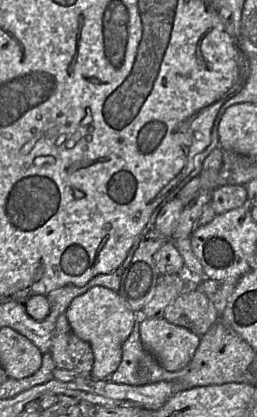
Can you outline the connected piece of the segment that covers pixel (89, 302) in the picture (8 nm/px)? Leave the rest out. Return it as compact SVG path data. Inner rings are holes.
M94 286L75 297L65 314L75 335L88 342L92 348L92 377L108 380L121 362L122 346L134 327L135 312L117 292L107 287Z

